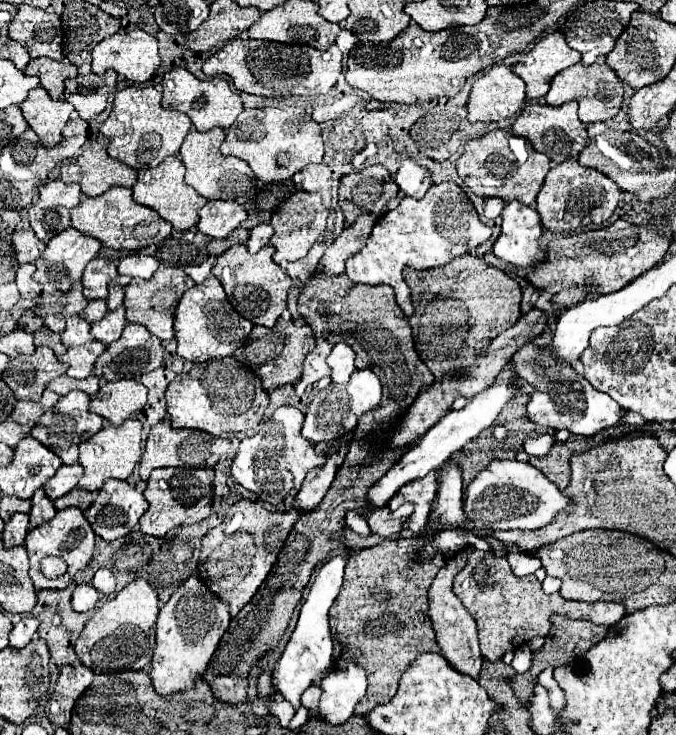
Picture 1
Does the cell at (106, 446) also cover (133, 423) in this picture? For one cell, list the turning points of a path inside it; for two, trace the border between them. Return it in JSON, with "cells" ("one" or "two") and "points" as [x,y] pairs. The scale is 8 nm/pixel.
{"cells":"one","points":[[122,437]]}

